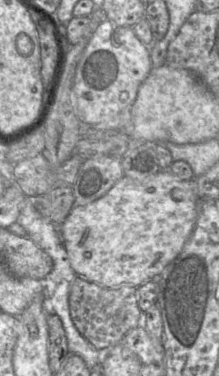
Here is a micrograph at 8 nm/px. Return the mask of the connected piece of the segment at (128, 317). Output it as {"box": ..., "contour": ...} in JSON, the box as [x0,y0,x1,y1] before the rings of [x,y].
{"box":[69,276,142,354],"contour":[[[76,276],[69,294],[69,309],[80,334],[103,354],[120,343],[128,331],[141,324],[142,311],[138,306],[137,288],[132,286],[102,288]]]}

